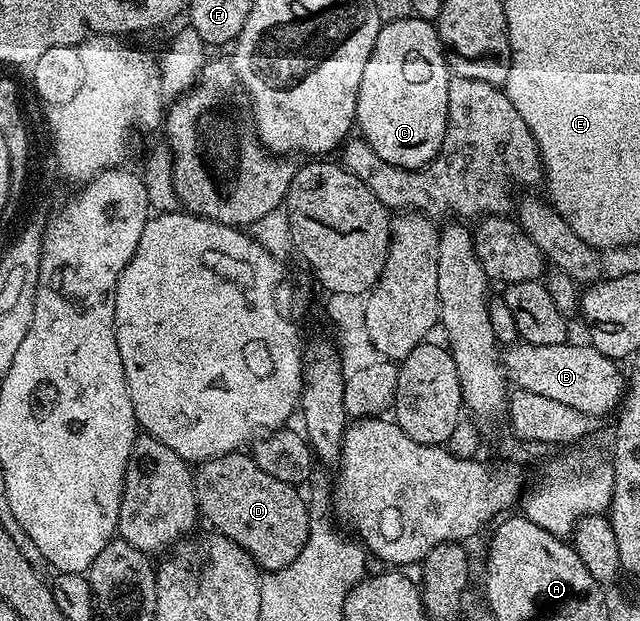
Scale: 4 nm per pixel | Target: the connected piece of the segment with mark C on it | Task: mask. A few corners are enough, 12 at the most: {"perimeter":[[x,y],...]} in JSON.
{"perimeter":[[384,24],[355,127],[425,167],[445,140],[451,67],[434,24]]}

